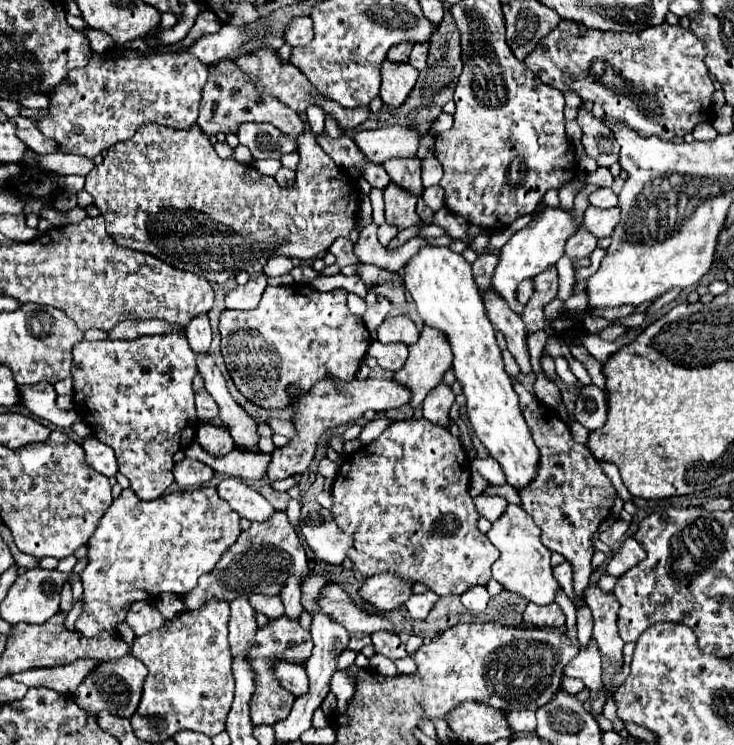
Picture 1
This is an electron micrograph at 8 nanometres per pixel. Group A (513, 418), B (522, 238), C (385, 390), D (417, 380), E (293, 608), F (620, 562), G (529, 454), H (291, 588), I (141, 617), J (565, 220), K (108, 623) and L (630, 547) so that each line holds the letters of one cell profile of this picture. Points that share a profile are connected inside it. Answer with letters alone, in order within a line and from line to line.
A G
B J
C
D
E H
F L
I
K

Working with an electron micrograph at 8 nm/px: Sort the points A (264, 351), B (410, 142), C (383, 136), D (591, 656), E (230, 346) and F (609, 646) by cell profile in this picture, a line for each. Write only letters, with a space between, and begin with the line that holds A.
A E
B C
D
F

